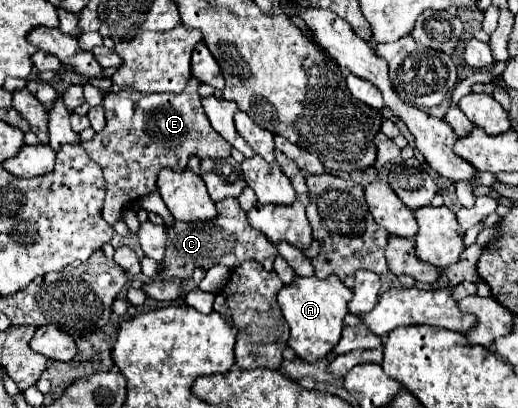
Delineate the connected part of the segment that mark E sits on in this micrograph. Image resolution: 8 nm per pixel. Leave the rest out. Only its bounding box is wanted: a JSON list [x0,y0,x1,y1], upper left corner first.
[83,77,231,223]

